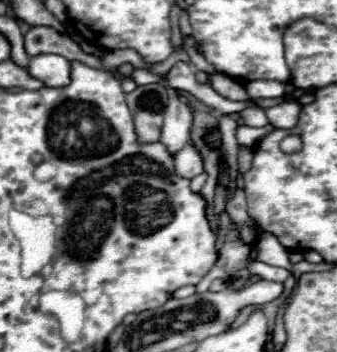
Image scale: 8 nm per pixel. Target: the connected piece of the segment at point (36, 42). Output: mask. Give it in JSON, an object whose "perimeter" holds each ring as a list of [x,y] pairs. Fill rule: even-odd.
{"perimeter":[[[32,27],[26,35],[24,35],[24,49],[30,57],[34,55],[42,55],[42,53],[56,53],[62,55],[66,59],[76,59],[86,63],[88,67],[94,69],[104,69],[102,65],[102,57],[96,55],[86,55],[76,41],[72,41],[68,35],[60,35],[56,31],[52,31],[50,27]]]}

